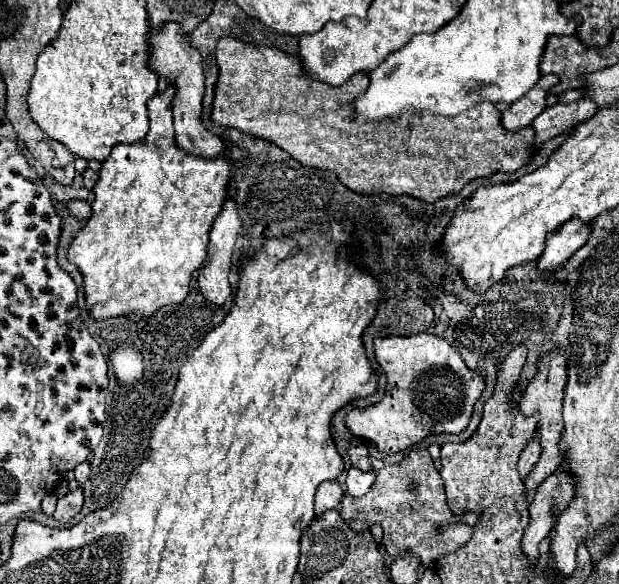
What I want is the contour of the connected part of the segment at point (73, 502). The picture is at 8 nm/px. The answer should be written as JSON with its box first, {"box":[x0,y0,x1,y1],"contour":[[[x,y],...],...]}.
{"box":[53,489,83,523],"contour":[[[81,489],[69,491],[67,495],[59,497],[57,509],[55,509],[53,517],[55,517],[57,521],[61,521],[61,523],[71,521],[71,519],[81,511],[81,507],[83,507],[83,491],[81,491]]]}

